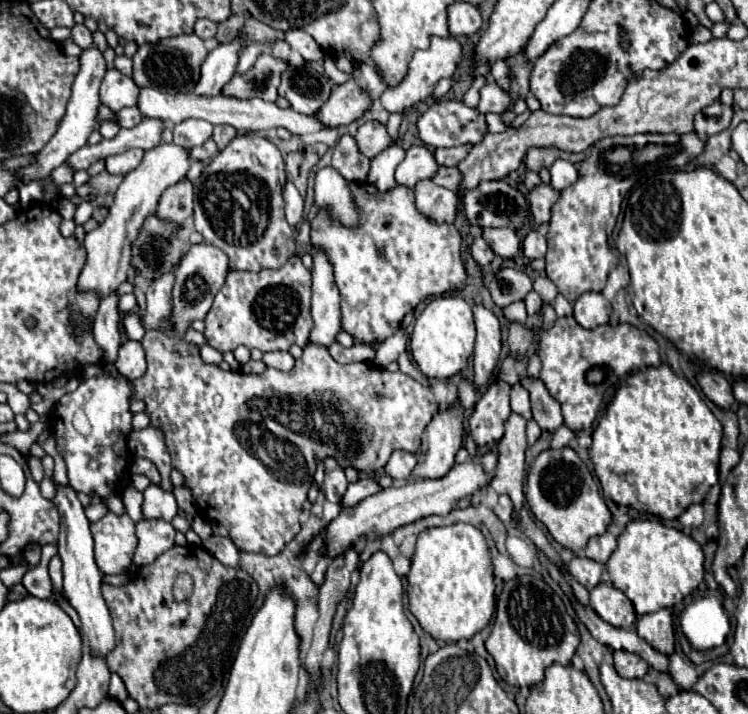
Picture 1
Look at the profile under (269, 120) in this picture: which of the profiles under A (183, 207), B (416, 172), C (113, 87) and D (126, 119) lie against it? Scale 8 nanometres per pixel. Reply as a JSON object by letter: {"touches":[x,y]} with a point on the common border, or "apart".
{"A":"apart","B":"apart","C":{"touches":[137,97]},"D":{"touches":[140,111]}}

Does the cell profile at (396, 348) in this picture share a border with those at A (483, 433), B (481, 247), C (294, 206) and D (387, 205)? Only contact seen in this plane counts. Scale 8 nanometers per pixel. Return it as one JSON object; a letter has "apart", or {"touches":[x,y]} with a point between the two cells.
{"A":"apart","B":"apart","C":"apart","D":{"touches":[388,337]}}

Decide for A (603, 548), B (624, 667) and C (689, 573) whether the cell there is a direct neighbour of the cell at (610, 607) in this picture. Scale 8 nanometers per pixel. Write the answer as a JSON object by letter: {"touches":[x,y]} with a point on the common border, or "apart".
{"A":"apart","B":"apart","C":{"touches":[626,597]}}

